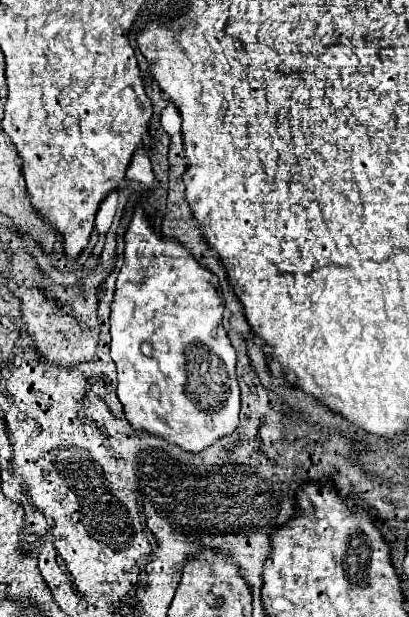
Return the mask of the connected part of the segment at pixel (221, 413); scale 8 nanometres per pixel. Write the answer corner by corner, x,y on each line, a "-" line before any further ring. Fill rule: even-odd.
135,208
133,218
127,226
125,232
125,262
119,270
117,284
115,284
115,298
111,304
111,358
117,364
117,396
125,408
125,416
135,430
147,430
149,434
161,436
171,444
177,444
179,448
187,452
201,452
219,438
231,434
235,426
239,426
239,408
241,408
241,398
239,398
239,386
235,378
235,348
229,342
227,332
221,326
221,316
223,316
223,298
219,294
219,280
217,276
207,270
205,266
199,266
195,258
191,258
191,252
181,244
181,242
169,242
169,238
163,238
157,234
147,218
143,208

